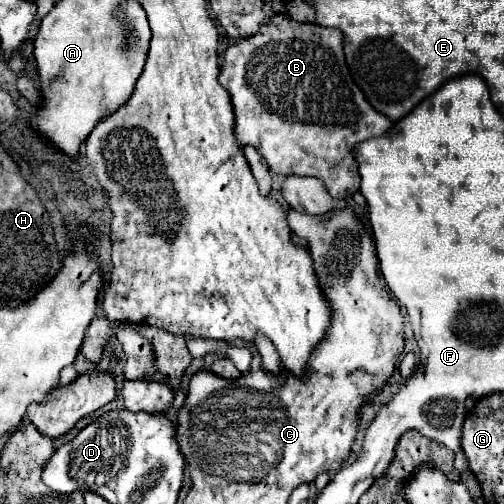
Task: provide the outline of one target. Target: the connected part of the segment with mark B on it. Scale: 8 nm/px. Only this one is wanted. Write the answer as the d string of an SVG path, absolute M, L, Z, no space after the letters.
M278 15L272 23L240 43L234 43L224 53L224 63L218 75L220 85L228 91L234 109L234 135L240 145L252 145L266 159L276 175L310 175L320 177L334 199L346 199L358 191L360 177L352 157L356 143L384 135L394 123L380 115L362 95L352 79L344 59L344 35L338 29L318 23L300 23Z

